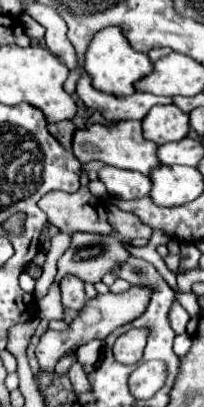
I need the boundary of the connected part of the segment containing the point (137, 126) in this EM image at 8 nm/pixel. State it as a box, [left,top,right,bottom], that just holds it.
[73,121,159,175]

